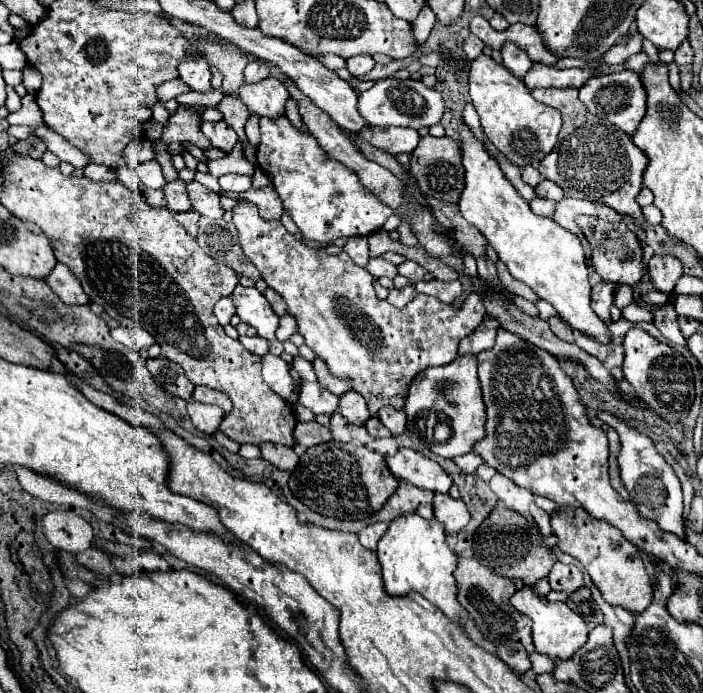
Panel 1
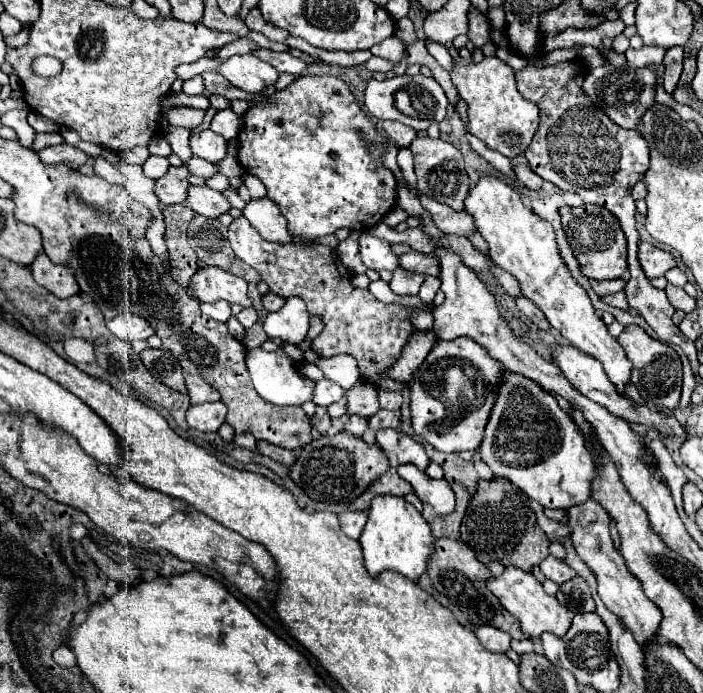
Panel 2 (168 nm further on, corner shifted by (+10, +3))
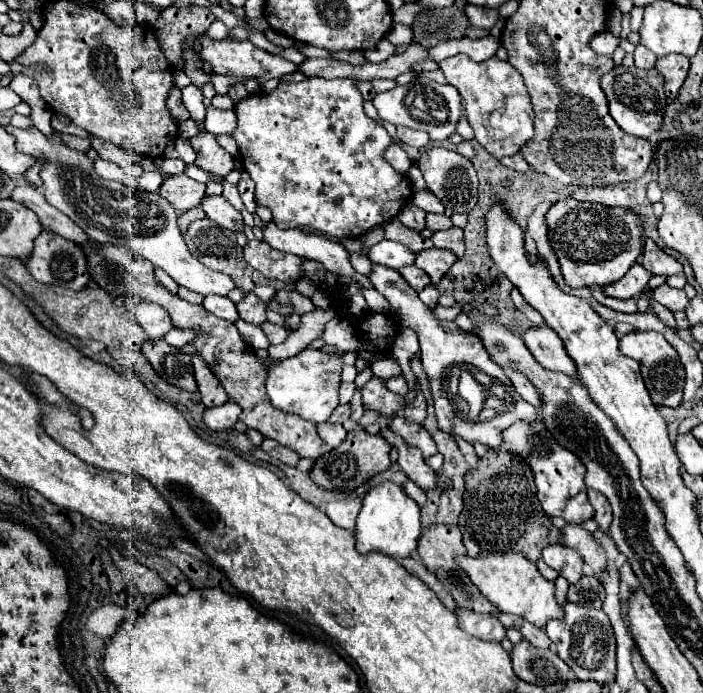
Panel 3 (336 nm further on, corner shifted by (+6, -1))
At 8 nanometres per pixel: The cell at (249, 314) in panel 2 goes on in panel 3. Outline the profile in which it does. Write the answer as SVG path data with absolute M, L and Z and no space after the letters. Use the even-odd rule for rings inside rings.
M246 293L246 297L236 303L240 319L252 325L262 325L266 321L266 303L260 301L254 293Z

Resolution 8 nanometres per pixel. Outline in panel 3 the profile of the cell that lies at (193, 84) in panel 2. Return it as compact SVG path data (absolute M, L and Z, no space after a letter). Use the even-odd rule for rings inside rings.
M188 85L188 87L182 89L182 101L184 101L186 109L190 111L190 117L192 117L192 119L204 121L206 107L204 107L202 99L204 99L204 95L202 95L200 87L196 87L196 85Z

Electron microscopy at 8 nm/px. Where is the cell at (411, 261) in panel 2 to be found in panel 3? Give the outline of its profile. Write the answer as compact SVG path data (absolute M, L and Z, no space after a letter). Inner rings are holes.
M432 247L432 249L420 251L420 253L416 255L416 261L414 261L414 263L416 263L422 271L426 271L426 273L430 275L432 283L438 283L438 281L444 277L444 273L454 265L454 261L456 261L456 255L454 255L452 251Z

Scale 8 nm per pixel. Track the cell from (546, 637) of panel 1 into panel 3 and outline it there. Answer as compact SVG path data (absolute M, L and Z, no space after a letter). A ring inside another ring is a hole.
M520 553L482 555L478 559L458 557L456 561L458 561L458 567L468 573L470 581L482 591L482 595L490 603L494 603L502 613L518 615L540 629L544 629L546 621L550 619L564 619L564 609L556 603L556 597L554 597L554 583L544 579L538 567L532 565L528 559L524 559Z

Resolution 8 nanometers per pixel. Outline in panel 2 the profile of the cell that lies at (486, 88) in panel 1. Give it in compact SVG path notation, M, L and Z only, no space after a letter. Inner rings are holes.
M484 57L480 63L462 65L454 61L452 83L468 103L468 131L486 143L486 147L514 159L526 151L538 129L538 107L522 99L516 89L514 71L498 57Z

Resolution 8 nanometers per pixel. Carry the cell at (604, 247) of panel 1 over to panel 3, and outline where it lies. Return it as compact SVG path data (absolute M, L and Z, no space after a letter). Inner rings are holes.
M562 199L550 207L546 221L550 229L552 249L560 261L564 281L570 287L610 285L622 279L642 253L640 221L626 209Z

